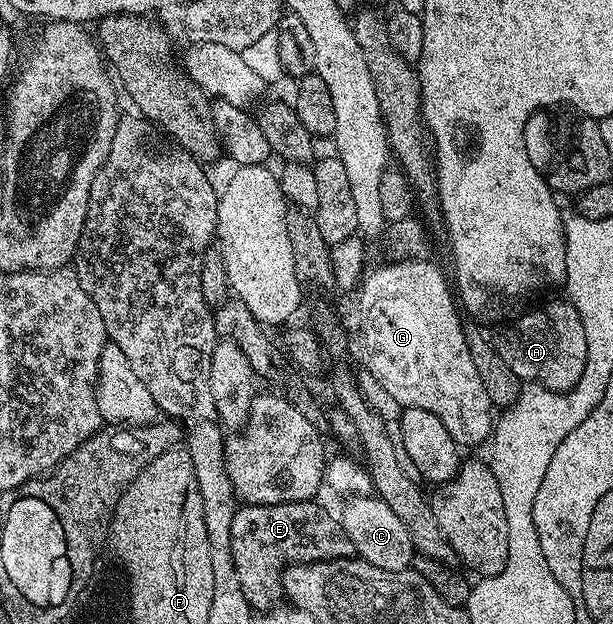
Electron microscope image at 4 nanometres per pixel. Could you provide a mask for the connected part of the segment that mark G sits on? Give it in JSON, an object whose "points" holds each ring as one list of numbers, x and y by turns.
{"points":[[396,259,388,263,372,272,370,269,363,278,361,291,358,293,359,336,363,339,365,368,393,394,403,408,420,408,429,410,429,414,437,414,437,418,445,422,445,430,453,434,456,444,479,444,483,439,484,443,493,432,493,405,489,390,485,390,481,382,481,374,477,374,473,354,467,345,465,324,464,321,459,321,460,309,457,307,448,273,446,276,437,265,431,264,430,259]]}

